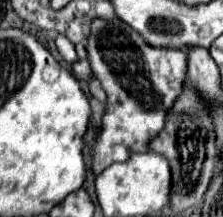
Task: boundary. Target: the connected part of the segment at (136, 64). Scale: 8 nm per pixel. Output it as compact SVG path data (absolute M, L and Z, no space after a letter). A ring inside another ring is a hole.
M95 18L91 22L87 54L91 70L99 78L109 100L103 116L103 132L93 144L93 170L99 174L113 162L127 160L131 152L149 150L147 142L163 128L167 110L185 84L187 54L183 50L151 46L119 18Z

